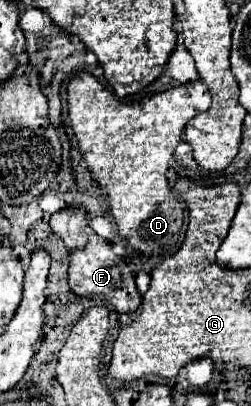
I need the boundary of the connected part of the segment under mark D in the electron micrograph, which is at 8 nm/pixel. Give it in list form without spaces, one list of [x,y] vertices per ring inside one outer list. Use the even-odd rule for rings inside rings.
[[[78,72],[68,84],[68,108],[74,134],[98,186],[110,198],[118,232],[142,256],[162,258],[166,246],[178,246],[182,204],[168,186],[166,170],[186,122],[208,110],[210,90],[202,80],[168,88],[138,102],[120,102],[92,74]]]

